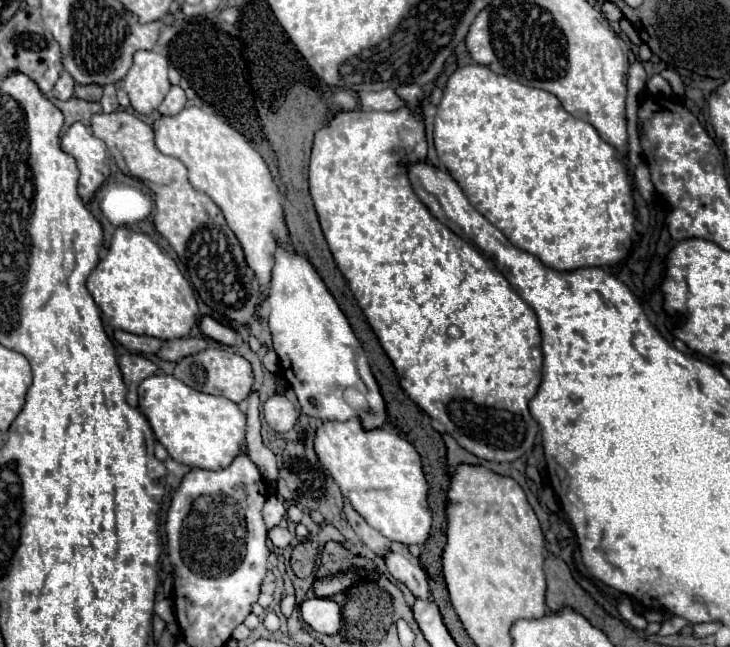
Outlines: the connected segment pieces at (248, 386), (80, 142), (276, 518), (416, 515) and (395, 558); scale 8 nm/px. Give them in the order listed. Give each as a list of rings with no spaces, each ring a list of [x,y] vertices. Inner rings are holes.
[[[206,348],[198,354],[182,358],[174,368],[174,376],[194,390],[214,394],[214,396],[224,396],[236,404],[240,404],[252,392],[252,384],[254,384],[250,362],[240,354],[232,354],[218,348]]]
[[[76,122],[62,136],[62,144],[60,146],[78,164],[78,170],[80,170],[78,196],[82,198],[84,204],[88,204],[92,200],[94,192],[110,176],[106,144],[100,138],[96,138],[90,132],[90,128],[86,128],[80,122]]]
[[[270,496],[264,504],[264,522],[266,522],[266,528],[272,530],[274,526],[278,526],[278,522],[286,516],[286,506],[276,498],[276,496]]]
[[[358,418],[348,422],[324,422],[314,440],[320,464],[332,474],[352,508],[380,534],[404,546],[424,546],[432,530],[428,482],[416,448],[386,430],[364,430]]]
[[[390,550],[388,554],[382,556],[388,572],[400,580],[402,584],[406,584],[410,588],[410,592],[416,598],[428,598],[430,596],[430,588],[428,588],[428,576],[422,570],[422,566],[414,560],[410,560],[408,556]]]

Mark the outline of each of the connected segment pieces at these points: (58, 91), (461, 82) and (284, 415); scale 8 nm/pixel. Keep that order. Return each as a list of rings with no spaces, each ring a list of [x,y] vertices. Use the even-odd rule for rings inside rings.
[[[62,72],[60,80],[56,82],[56,86],[52,90],[52,96],[58,100],[70,100],[74,96],[74,86],[76,86],[74,78],[68,72]]]
[[[470,64],[470,66],[462,66],[458,68],[446,84],[444,90],[444,98],[438,106],[438,114],[434,120],[434,148],[436,154],[440,158],[440,162],[448,168],[450,176],[458,182],[458,186],[462,188],[462,192],[468,196],[470,204],[484,214],[498,230],[502,230],[502,234],[520,250],[526,250],[530,254],[534,254],[536,258],[540,258],[544,262],[544,266],[552,268],[552,270],[560,270],[560,272],[572,272],[584,266],[614,266],[620,260],[626,258],[628,250],[630,250],[630,236],[634,230],[634,198],[632,198],[632,190],[630,190],[630,182],[626,178],[626,168],[624,164],[618,160],[616,150],[606,144],[600,134],[594,130],[592,124],[574,118],[572,114],[568,114],[562,104],[558,102],[558,98],[546,90],[538,90],[538,88],[528,88],[522,86],[506,76],[494,74],[488,66],[480,66],[480,64]]]
[[[274,394],[266,400],[263,405],[263,413],[268,422],[268,426],[276,432],[288,432],[294,428],[296,420],[298,420],[298,410],[294,408],[294,404],[282,396],[282,394]]]

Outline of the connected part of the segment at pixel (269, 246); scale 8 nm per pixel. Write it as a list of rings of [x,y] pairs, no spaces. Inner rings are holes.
[[[186,97],[184,110],[176,116],[160,116],[160,120],[154,122],[156,146],[162,154],[178,158],[188,168],[190,184],[216,202],[230,230],[236,234],[244,258],[260,282],[260,290],[266,290],[272,276],[276,248],[280,244],[290,244],[275,154],[266,140],[258,142],[257,146],[230,126],[211,105],[203,100],[203,104],[197,105],[194,99]],[[278,232],[280,240],[274,240]]]

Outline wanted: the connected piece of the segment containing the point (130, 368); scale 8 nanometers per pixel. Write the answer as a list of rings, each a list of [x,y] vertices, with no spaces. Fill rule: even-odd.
[[[124,354],[120,356],[118,360],[120,364],[120,370],[122,370],[122,376],[124,376],[124,384],[128,388],[128,396],[126,396],[126,402],[134,408],[138,408],[138,386],[144,378],[152,376],[158,372],[158,366],[144,358],[144,356],[138,356],[138,354]]]

